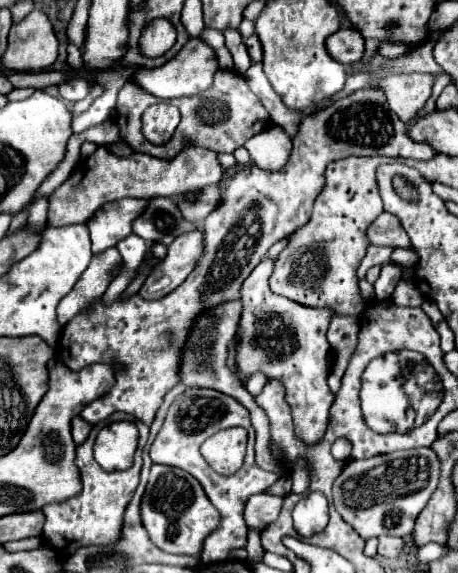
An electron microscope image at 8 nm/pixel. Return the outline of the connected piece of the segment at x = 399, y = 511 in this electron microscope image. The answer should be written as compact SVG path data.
M431 448L399 450L367 460L349 460L333 484L333 504L341 518L363 538L409 536L417 514L437 488L439 460Z

